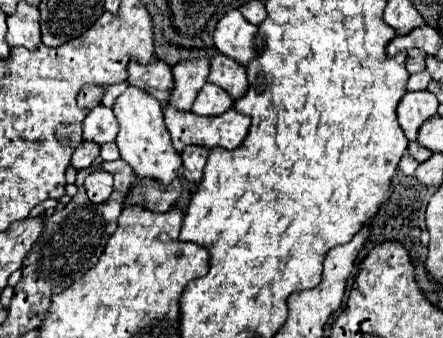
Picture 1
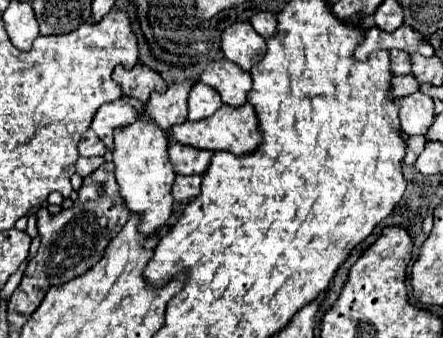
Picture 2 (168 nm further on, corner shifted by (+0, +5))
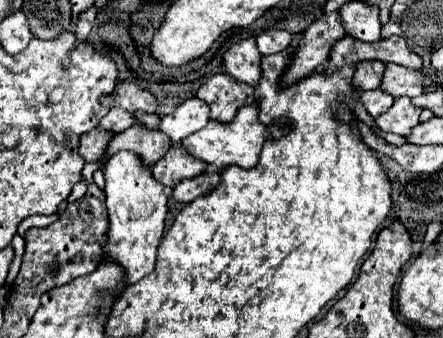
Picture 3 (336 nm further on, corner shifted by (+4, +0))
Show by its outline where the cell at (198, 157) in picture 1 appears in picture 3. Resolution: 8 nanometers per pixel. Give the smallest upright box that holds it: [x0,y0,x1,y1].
[152,144,208,188]

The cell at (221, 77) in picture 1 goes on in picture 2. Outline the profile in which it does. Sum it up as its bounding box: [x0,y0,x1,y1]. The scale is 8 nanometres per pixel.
[200,59,252,107]

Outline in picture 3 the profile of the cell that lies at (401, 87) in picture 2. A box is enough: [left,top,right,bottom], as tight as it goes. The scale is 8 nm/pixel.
[360,88,394,118]

